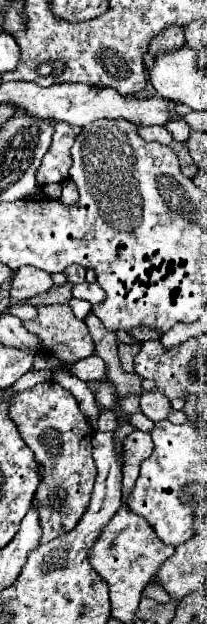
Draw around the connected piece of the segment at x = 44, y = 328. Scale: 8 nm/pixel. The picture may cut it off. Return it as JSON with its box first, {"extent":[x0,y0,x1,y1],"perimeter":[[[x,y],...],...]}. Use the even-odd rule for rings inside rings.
{"extent":[24,304,94,362],"perimeter":[[[68,304],[38,306],[38,318],[32,322],[24,322],[24,326],[42,340],[42,344],[46,346],[46,354],[58,356],[64,362],[76,362],[76,360],[86,358],[94,352],[94,344],[92,344],[86,324],[72,314]]]}

